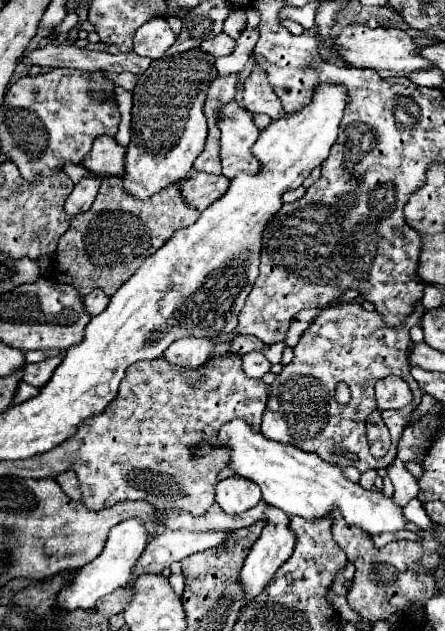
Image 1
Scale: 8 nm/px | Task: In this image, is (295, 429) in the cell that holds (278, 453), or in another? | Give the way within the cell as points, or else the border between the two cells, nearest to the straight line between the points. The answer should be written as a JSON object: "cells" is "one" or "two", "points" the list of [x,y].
{"cells":"two","points":[[261,431],[270,440],[291,444],[300,448],[300,450],[319,454],[323,459],[338,463],[338,466],[343,467]]}

